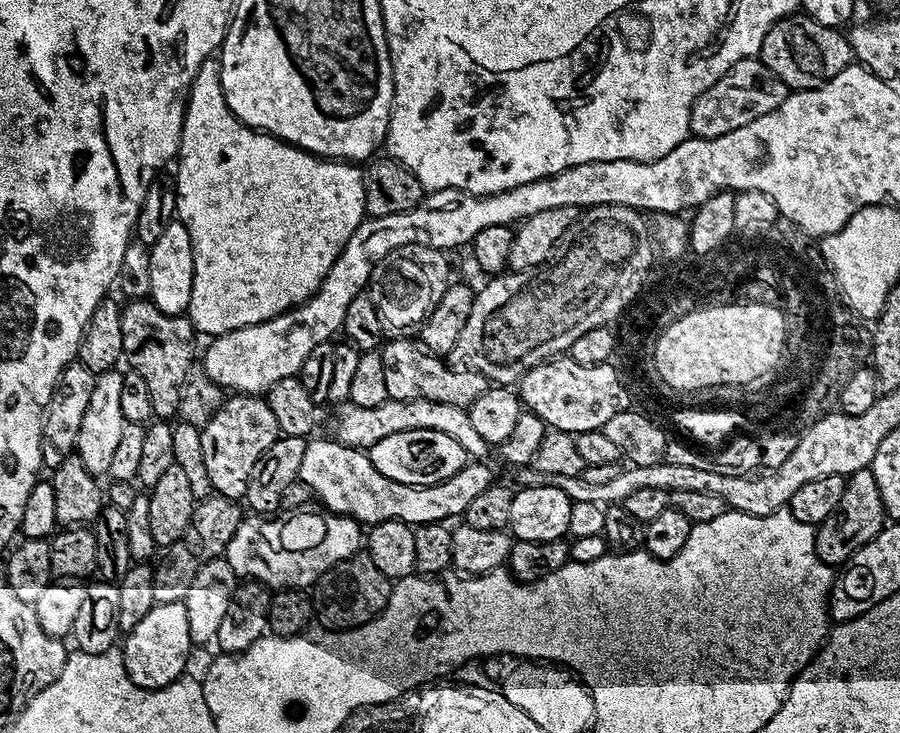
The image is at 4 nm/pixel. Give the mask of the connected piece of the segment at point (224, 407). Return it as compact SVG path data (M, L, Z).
M243 394L229 395L202 429L202 455L206 461L206 471L210 474L213 493L228 500L243 501L248 495L248 483L256 463L281 435L267 399Z

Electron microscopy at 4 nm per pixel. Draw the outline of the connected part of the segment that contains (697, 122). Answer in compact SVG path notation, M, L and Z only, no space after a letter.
M759 58L739 60L694 102L687 131L693 137L701 136L707 140L730 134L730 130L738 130L738 126L746 126L746 122L754 122L754 118L770 114L788 97L789 91Z

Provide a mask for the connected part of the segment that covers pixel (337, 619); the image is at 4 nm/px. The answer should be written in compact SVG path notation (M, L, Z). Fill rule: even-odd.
M361 550L359 552L355 552L350 558L346 558L342 562L338 562L332 568L331 572L327 572L326 574L322 574L318 577L315 584L312 585L310 589L310 599L312 602L312 614L315 620L315 623L319 625L321 628L327 628L329 630L347 630L350 628L360 628L364 624L369 624L374 617L380 615L380 611L384 609L386 606L386 602L390 598L390 594L392 593L393 581L388 580L386 578L386 574L382 574L382 570L378 570L378 566L374 566L374 562L370 558L370 554L367 550Z

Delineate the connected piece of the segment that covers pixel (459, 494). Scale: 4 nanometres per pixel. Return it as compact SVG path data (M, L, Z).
M335 438L308 440L306 454L302 454L302 466L298 477L312 492L313 497L328 507L329 513L350 516L361 526L371 526L397 520L403 524L439 524L451 521L451 516L463 517L464 512L494 482L494 476L484 462L469 462L458 474L437 484L403 484L386 478L374 466L367 451L351 448Z

